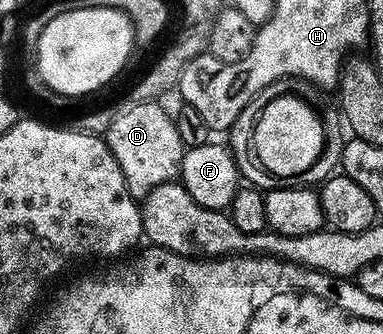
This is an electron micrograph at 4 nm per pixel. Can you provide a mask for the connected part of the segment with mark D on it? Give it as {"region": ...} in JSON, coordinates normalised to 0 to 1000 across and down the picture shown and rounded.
{"region":[[[407,305],[347,308],[303,344],[277,398],[282,446],[319,509],[334,578],[358,593],[384,587],[402,557],[457,542],[486,452],[457,356],[415,317]]]}

